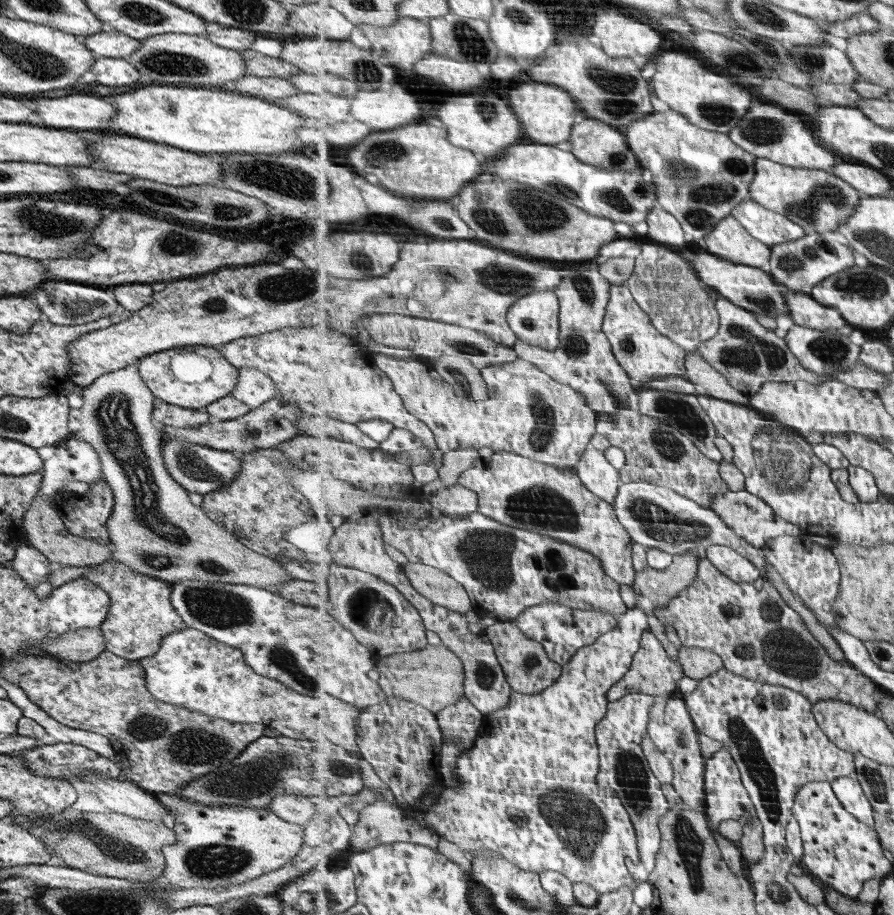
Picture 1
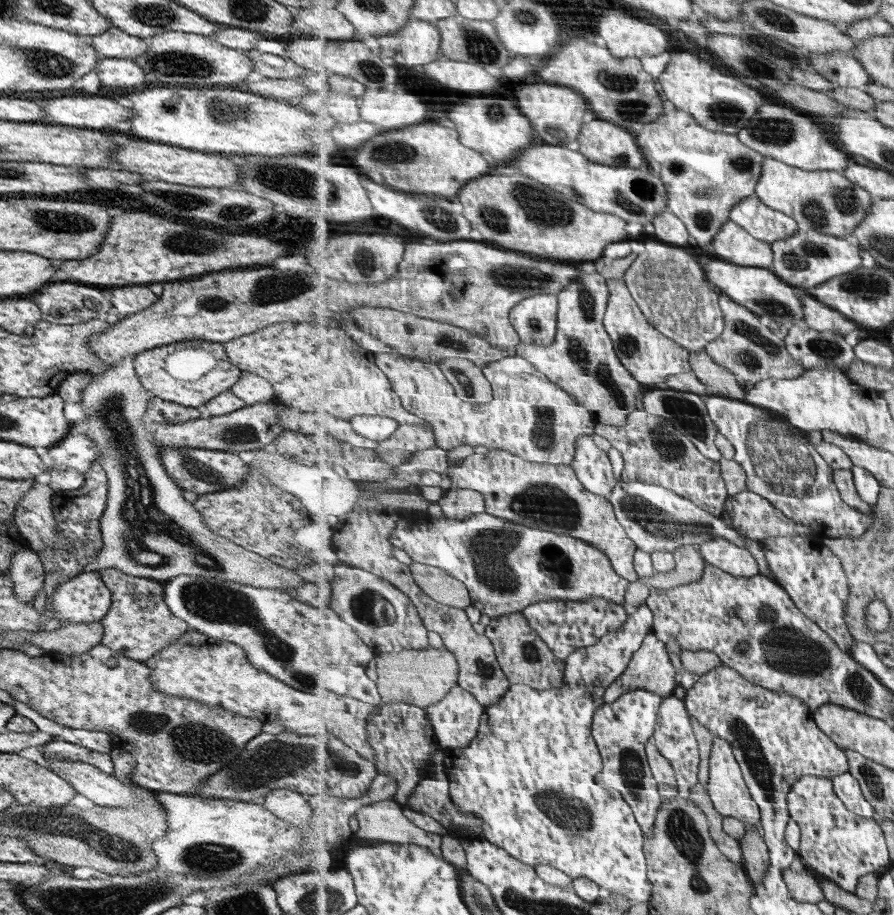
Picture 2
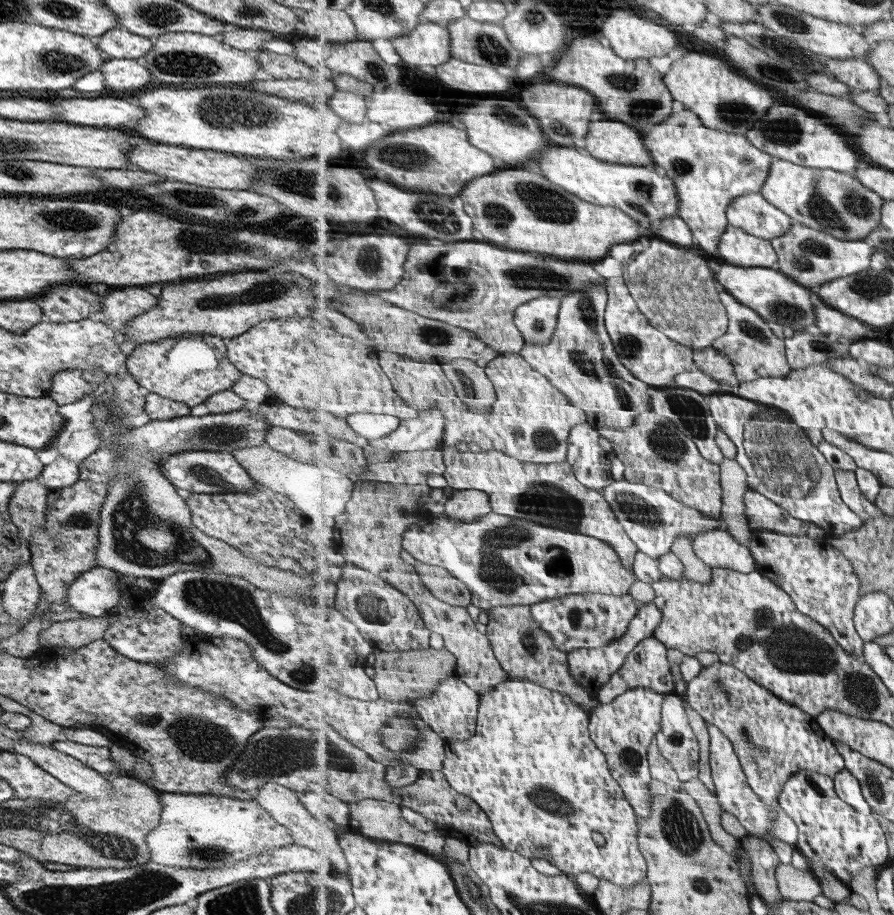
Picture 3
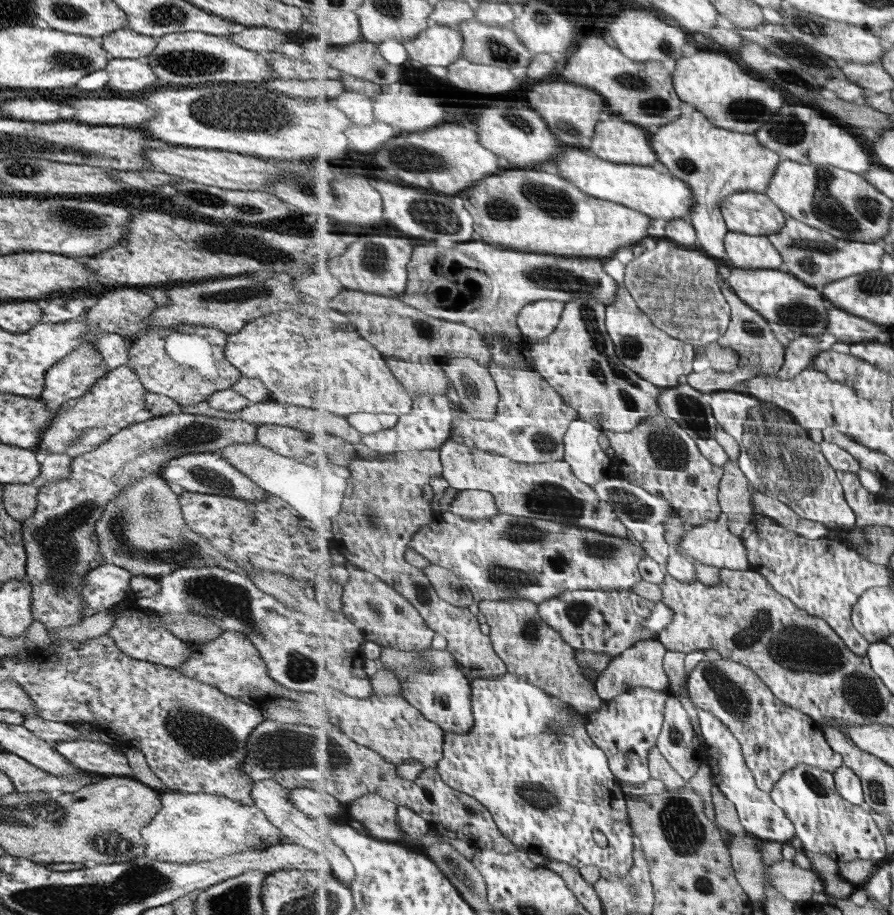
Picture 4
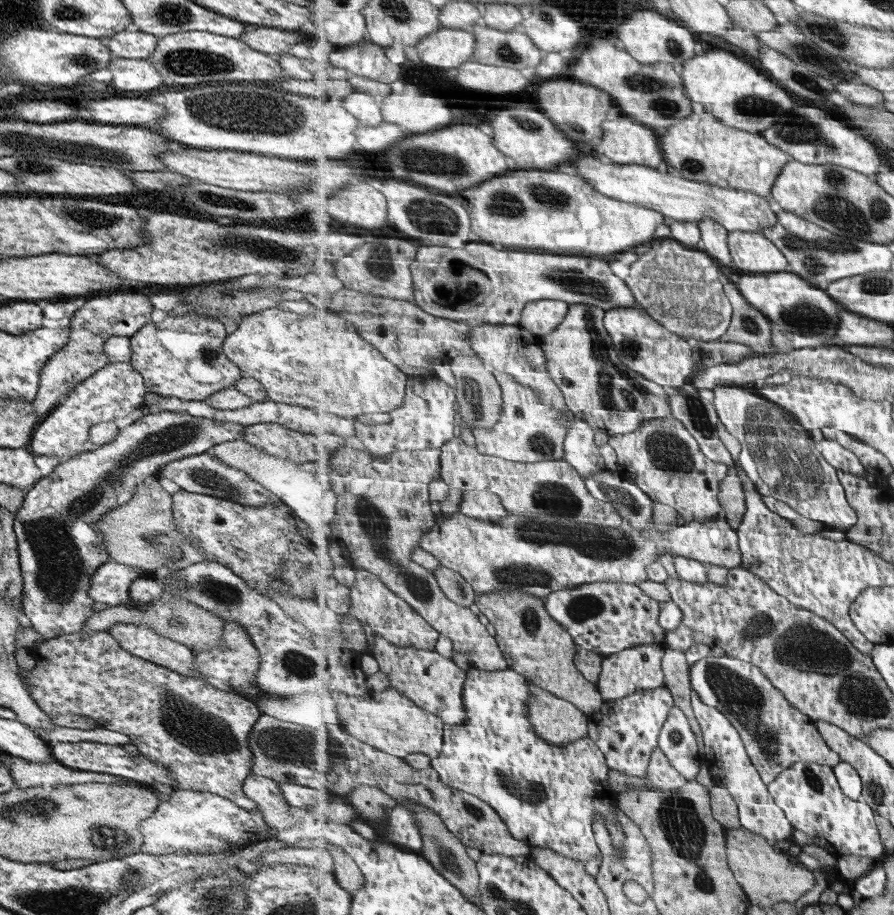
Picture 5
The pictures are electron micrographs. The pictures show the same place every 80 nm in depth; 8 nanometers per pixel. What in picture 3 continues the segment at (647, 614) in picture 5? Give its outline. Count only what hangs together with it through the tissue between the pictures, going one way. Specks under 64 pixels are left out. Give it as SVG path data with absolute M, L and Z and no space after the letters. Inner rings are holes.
M571 594L546 600L532 607L537 622L553 637L557 648L570 652L581 648L601 648L614 640L624 638L632 620L640 614L641 603L635 602L631 594L614 596L609 594Z

